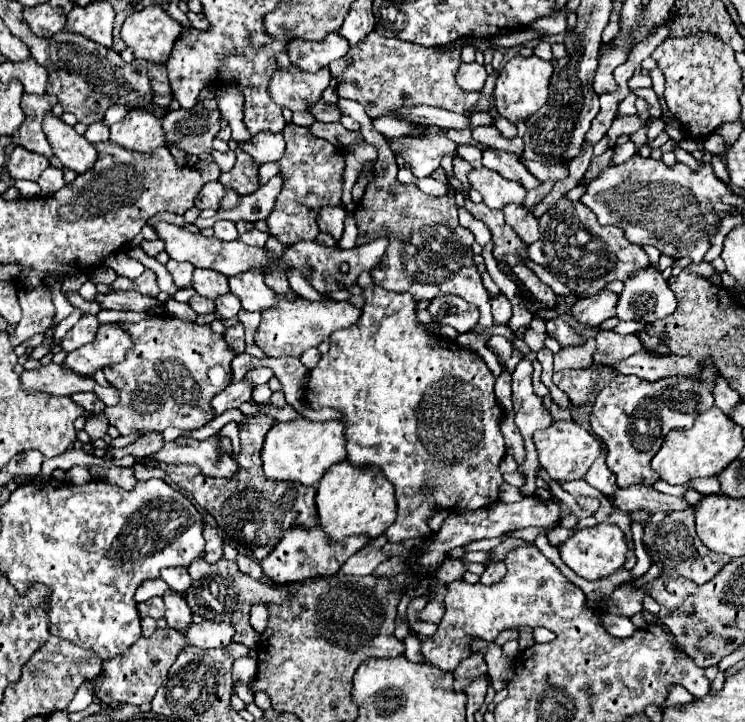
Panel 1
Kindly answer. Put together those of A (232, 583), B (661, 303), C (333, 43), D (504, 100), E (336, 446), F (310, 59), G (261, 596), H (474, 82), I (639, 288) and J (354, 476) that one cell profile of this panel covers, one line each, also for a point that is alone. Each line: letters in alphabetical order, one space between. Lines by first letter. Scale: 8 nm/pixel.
A G
B I
C F
D
E
H
J

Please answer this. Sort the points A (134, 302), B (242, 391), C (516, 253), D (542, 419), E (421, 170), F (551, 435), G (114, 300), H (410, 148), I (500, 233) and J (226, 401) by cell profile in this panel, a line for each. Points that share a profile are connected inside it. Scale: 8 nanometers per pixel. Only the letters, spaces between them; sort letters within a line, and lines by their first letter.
A G
B J
C I
D
E H
F

